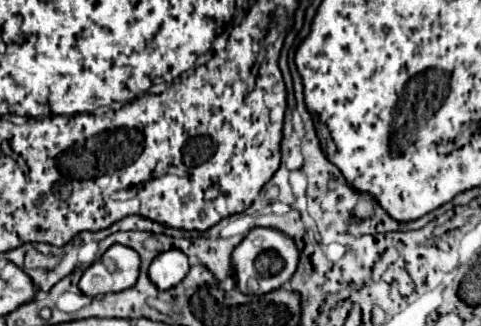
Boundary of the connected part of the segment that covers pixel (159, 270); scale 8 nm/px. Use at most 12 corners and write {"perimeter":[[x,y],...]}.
{"perimeter":[[168,249],[152,261],[148,275],[158,289],[184,279],[188,257]]}

